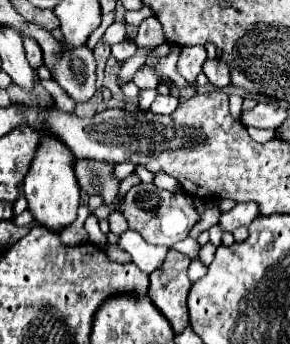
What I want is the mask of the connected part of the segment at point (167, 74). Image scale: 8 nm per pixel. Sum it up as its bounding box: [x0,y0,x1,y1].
[159,45,187,87]

